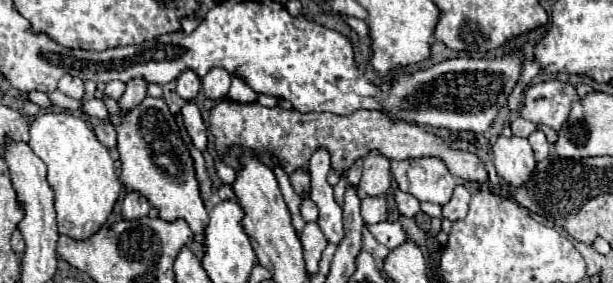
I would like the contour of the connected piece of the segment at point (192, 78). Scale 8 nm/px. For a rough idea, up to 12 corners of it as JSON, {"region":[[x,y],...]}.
{"region":[[192,70],[176,80],[184,100],[194,100],[200,90],[200,78]]}

